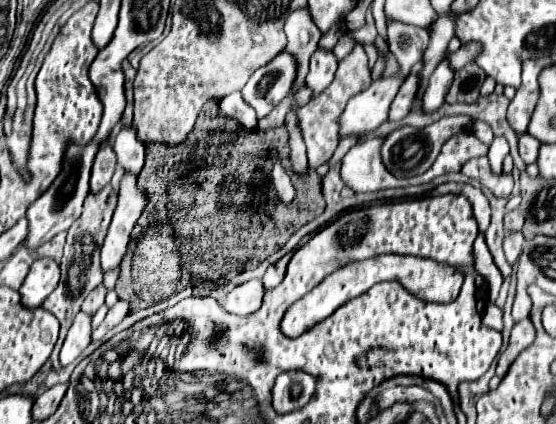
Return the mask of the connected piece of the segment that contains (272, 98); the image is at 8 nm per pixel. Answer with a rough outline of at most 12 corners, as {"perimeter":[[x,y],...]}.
{"perimeter":[[281,52],[255,70],[243,98],[269,114],[293,88],[297,62]]}

